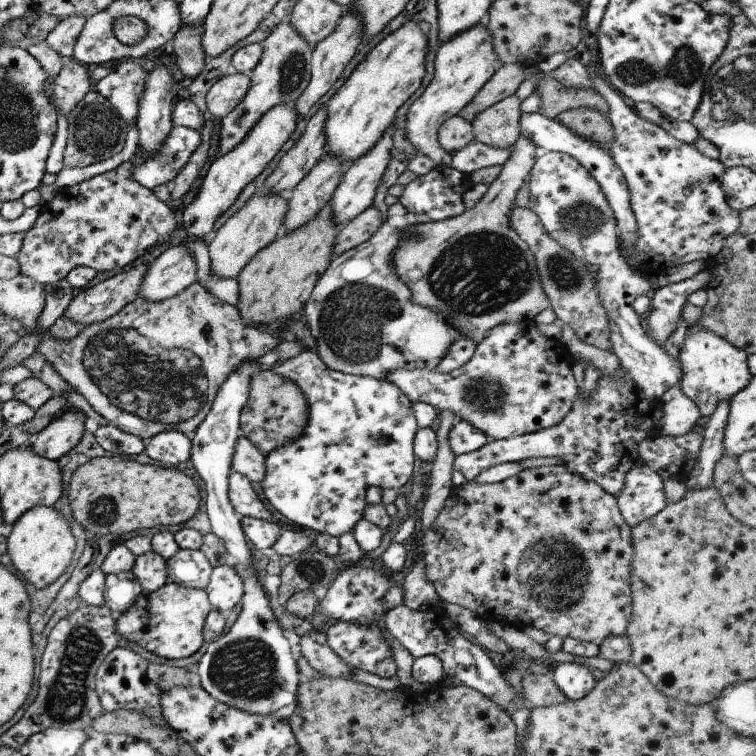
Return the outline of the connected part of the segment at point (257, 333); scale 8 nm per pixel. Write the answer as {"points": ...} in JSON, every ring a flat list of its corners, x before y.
{"points":[[195,282,187,286,183,292,179,292,179,294,171,298,157,302,153,302,153,300,143,300,143,298,137,296,135,300,127,303,113,316,101,322,95,322,82,327,80,333,69,340,55,340,55,338,49,336,48,330,45,330,45,332,40,333,39,344,37,344,35,352,42,354,43,358,54,367,55,372,59,374,68,388,84,396,87,404,89,404,99,416,102,416,106,423,115,425,123,432,138,436,145,442,150,437,155,436,155,434,163,432,163,430,179,430,179,432,183,432,183,434,191,440,191,438,193,438,193,432,195,432,197,425,201,424,201,421,205,418,213,402,215,393,219,390,219,386,221,386,221,383,227,378,227,375,233,372,233,370,237,370,237,366,241,364,241,360,258,358,265,354,265,352,275,348,277,343,275,336,271,336,263,330,257,330,255,326,245,326,245,324,241,322,241,316,239,316,236,307,221,302,219,298,213,296,213,294,209,294,203,286]]}

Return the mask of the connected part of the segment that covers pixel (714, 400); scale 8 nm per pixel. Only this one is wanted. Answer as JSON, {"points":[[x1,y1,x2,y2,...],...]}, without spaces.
{"points":[[694,324,686,330,683,346,679,348,678,363,681,367,681,392,691,398,700,416,711,416,719,402,729,402,737,392,741,392,752,374,748,370,746,352,731,346,723,338,715,336]]}

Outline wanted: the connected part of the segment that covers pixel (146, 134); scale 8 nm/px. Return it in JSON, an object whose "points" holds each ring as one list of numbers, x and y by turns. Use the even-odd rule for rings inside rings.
{"points":[[155,65,153,70,149,70,148,74,143,94,141,94,139,104,137,104,137,116,134,120,137,129,138,146,135,157,139,157,142,160,147,160,151,154,160,151,163,140,167,138,167,134,174,127,171,122,171,104,173,104,171,84,174,82,174,76,169,73,165,66,157,65]]}

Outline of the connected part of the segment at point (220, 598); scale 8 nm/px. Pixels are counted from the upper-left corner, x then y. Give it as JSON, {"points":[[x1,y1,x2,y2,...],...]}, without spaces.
{"points":[[226,565,212,567,204,591,213,609,226,615,241,600,243,594,241,578,235,574,233,567]]}

